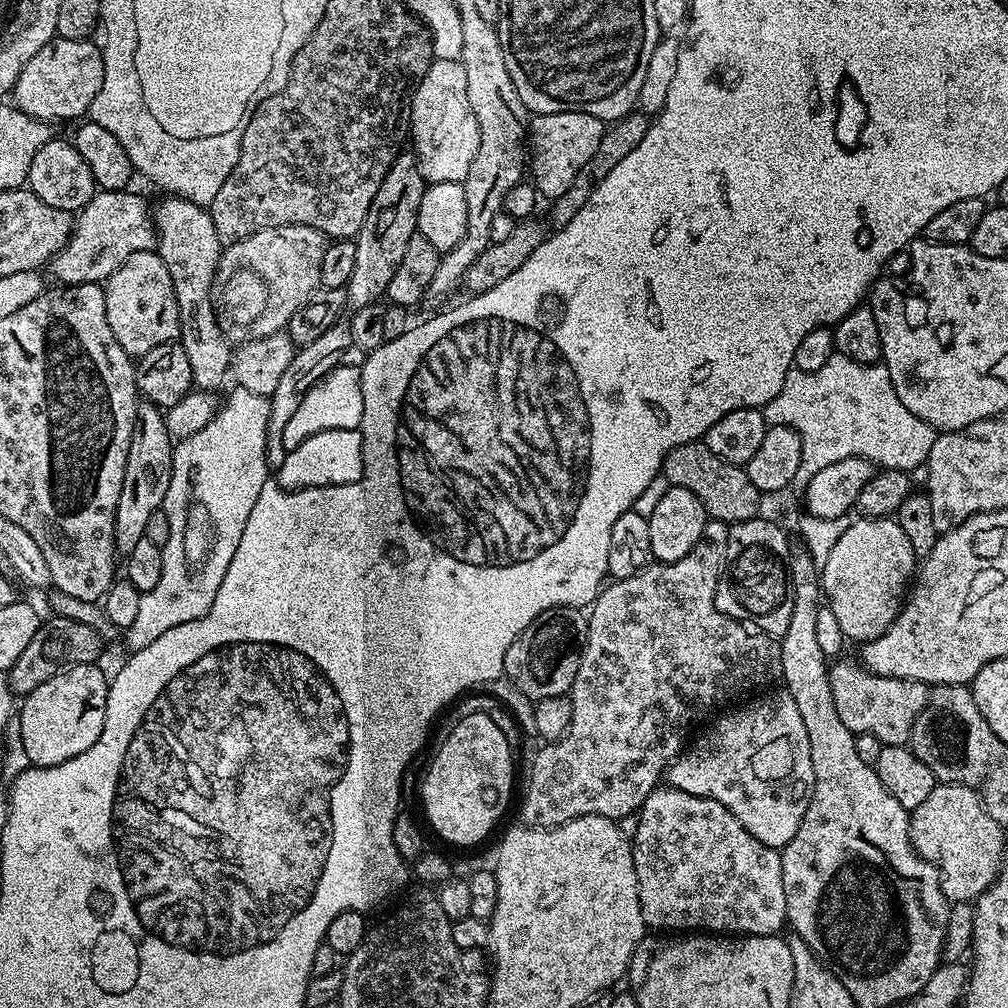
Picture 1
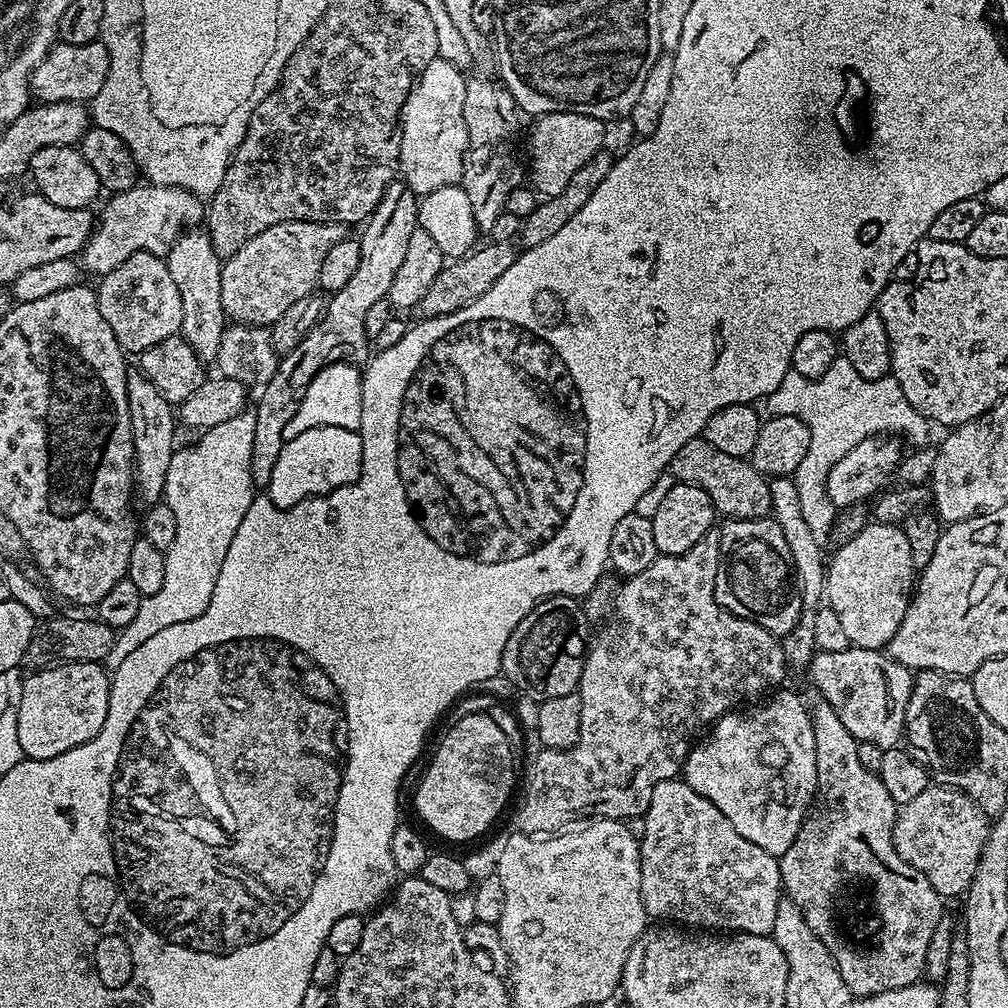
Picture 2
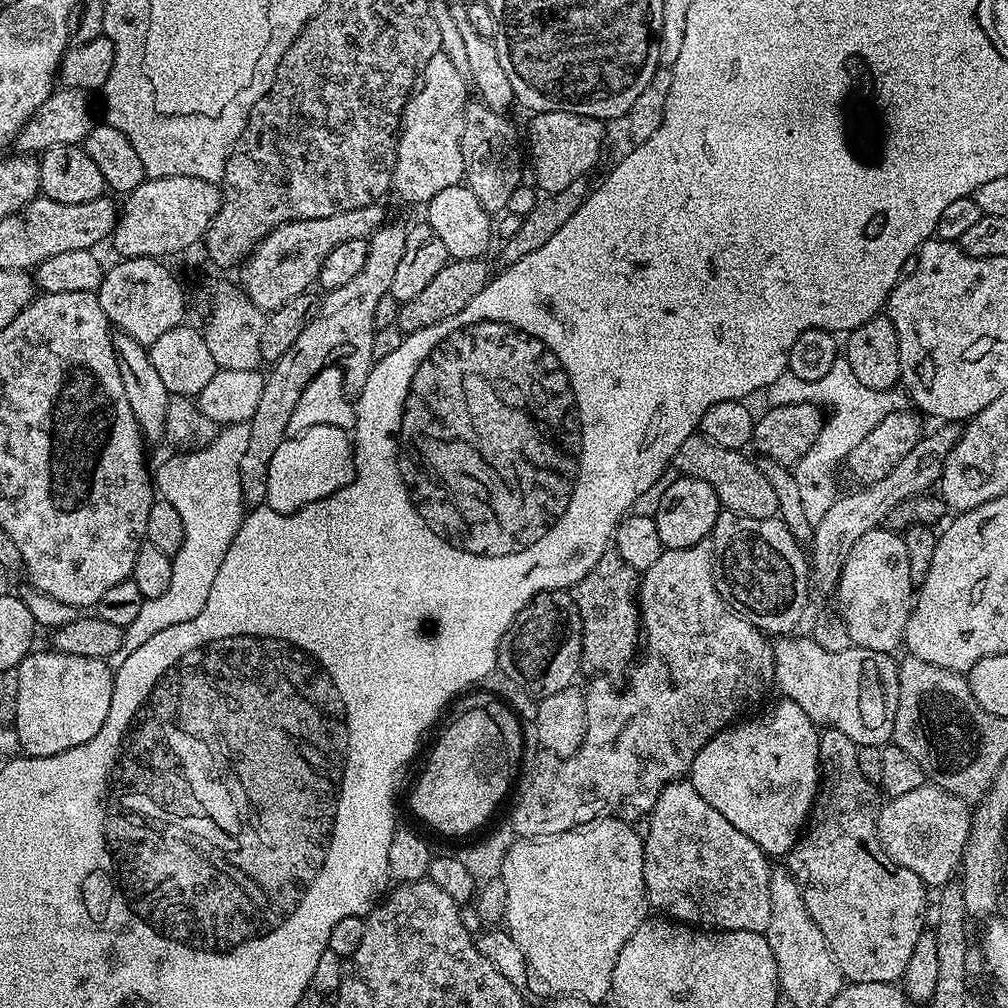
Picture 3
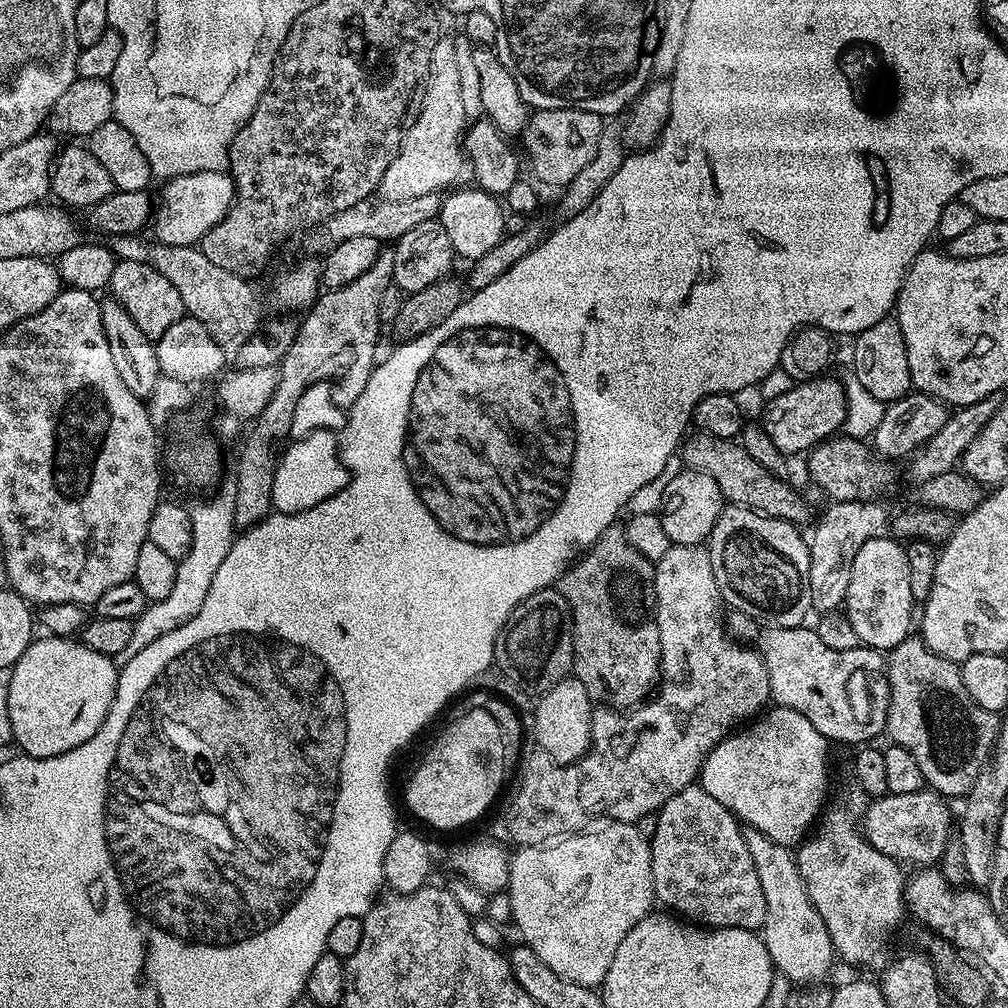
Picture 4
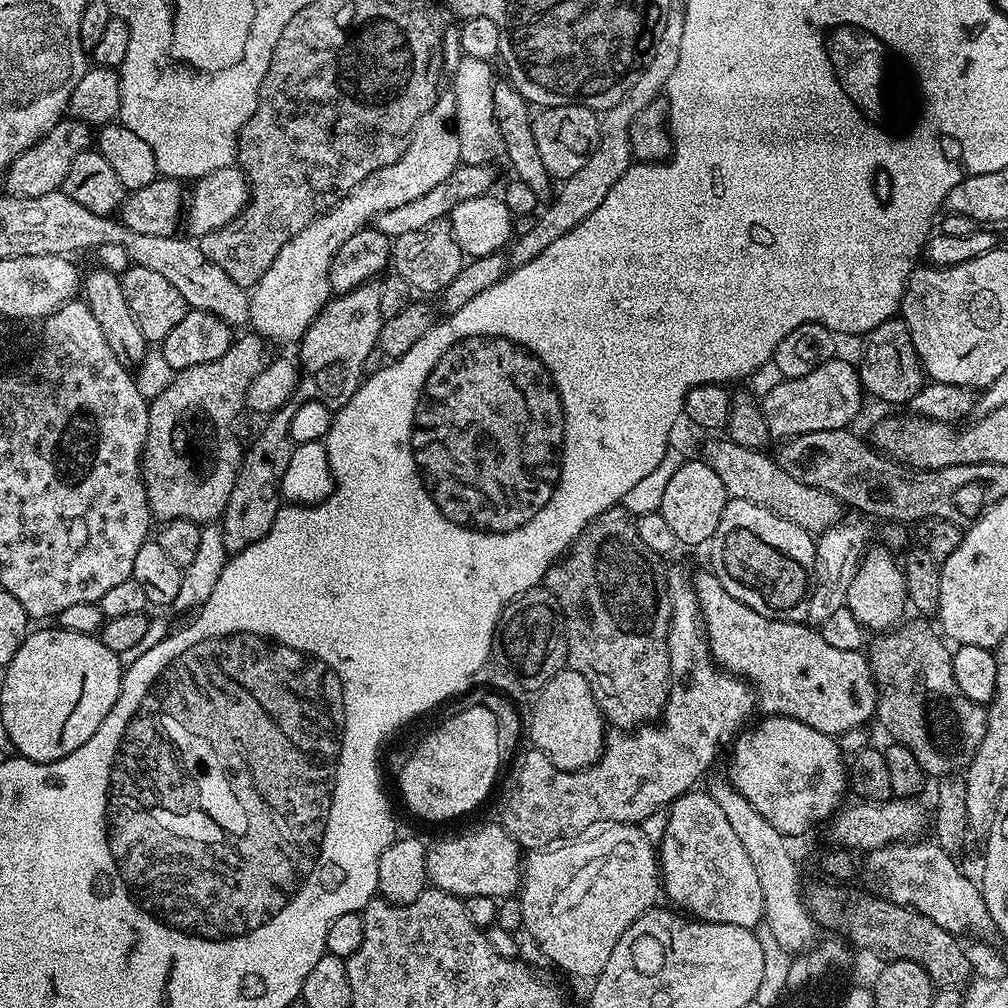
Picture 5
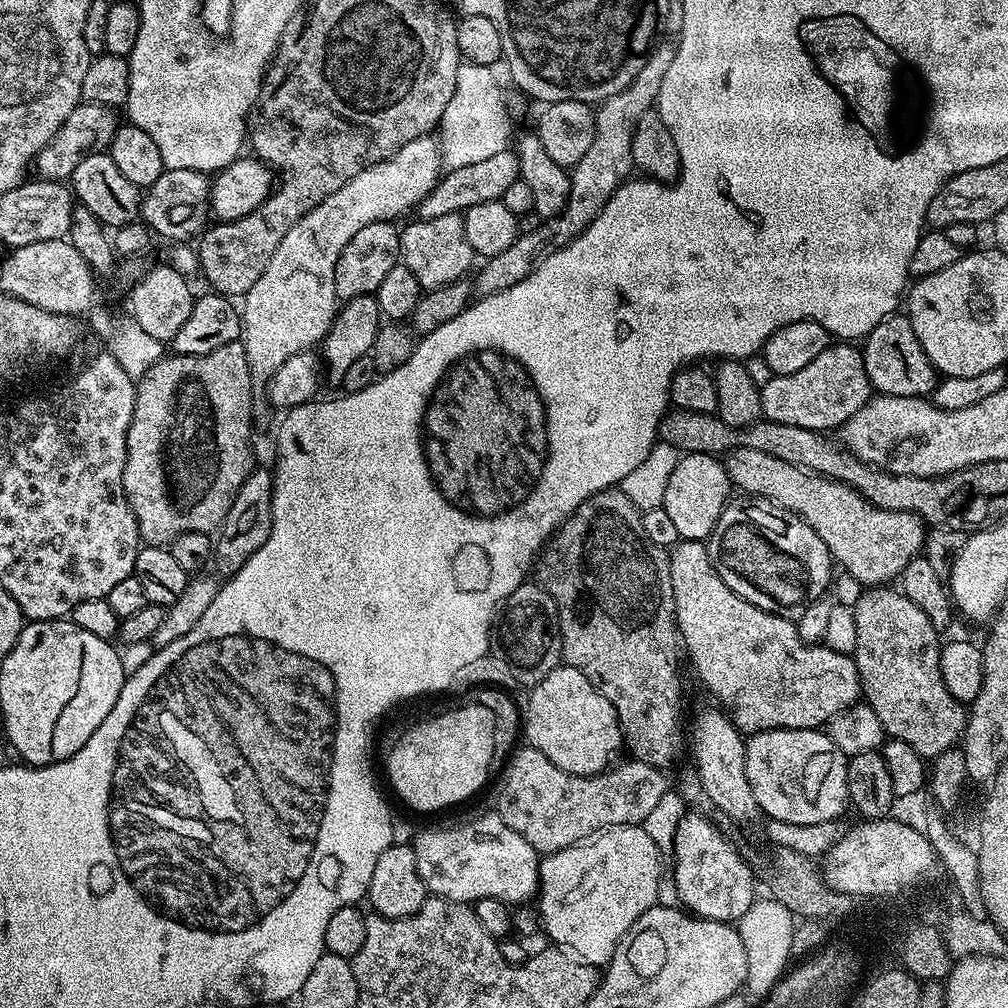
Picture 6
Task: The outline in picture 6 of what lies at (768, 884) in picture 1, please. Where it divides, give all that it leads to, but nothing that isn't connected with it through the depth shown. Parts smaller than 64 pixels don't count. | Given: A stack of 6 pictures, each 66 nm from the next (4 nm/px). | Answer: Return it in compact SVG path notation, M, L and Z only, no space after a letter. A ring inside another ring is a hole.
M688 810L678 824L673 864L670 867L677 898L691 915L702 920L738 922L742 914L750 910L753 900L757 899L757 881L741 849L735 848L720 833L719 826L711 824L704 816L707 815L703 811Z

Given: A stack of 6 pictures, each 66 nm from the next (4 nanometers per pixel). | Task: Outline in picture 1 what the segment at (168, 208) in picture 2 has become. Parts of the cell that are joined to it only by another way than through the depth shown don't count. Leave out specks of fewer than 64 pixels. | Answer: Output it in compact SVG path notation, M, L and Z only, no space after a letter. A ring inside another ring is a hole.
M133 190L97 191L92 201L81 208L72 225L72 237L50 262L50 269L61 285L100 284L130 258L130 254L151 252L156 248L156 225L150 204Z

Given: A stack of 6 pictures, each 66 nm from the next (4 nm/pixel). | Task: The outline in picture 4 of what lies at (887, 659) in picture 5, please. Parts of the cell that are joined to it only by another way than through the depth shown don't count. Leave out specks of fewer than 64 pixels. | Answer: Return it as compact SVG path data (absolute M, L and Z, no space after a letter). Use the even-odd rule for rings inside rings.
M909 634L904 641L894 646L886 656L886 687L890 690L890 702L888 703L888 726L887 735L890 737L891 743L902 746L906 750L910 750L910 754L914 754L914 762L918 762L918 766L922 769L925 785L931 791L939 792L945 798L953 798L952 796L967 797L968 792L974 786L974 782L978 778L978 774L988 765L988 759L992 757L992 753L996 746L996 735L1000 732L1000 720L997 713L986 710L982 706L978 706L978 702L974 702L974 698L970 698L970 690L966 690L966 686L962 682L962 674L960 673L960 664L954 660L947 660L938 654L934 654L934 650L930 650L924 645L919 635Z

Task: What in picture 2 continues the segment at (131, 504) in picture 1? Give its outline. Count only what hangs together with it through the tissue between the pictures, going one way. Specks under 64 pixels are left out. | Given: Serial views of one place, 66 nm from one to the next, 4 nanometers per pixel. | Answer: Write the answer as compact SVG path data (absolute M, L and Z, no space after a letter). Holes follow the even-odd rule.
M139 370L129 371L126 378L126 402L130 406L130 434L134 442L134 492L144 506L151 506L163 497L166 486L166 470L170 470L170 458L177 447L176 428L178 416L173 404L144 377Z

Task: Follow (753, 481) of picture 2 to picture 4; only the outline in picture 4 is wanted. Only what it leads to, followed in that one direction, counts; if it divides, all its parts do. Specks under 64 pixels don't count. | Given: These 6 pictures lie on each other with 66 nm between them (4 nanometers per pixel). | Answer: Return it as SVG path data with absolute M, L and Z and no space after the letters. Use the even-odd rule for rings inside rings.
M699 430L693 431L683 441L682 464L684 468L696 468L710 474L710 478L718 482L718 490L729 505L753 508L756 512L789 520L797 526L803 525L803 520L808 516L807 502L787 484L789 481L758 466L758 462L754 462L754 458L750 458L750 454L746 454L744 447L736 440L714 438Z

